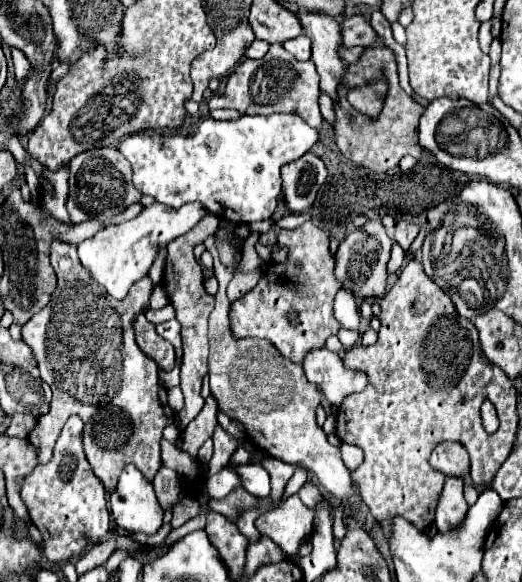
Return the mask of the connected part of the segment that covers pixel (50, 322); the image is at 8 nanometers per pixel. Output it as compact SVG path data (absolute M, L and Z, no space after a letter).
M53 239L49 247L51 267L57 273L57 289L53 291L53 299L49 307L43 307L33 319L29 319L21 327L21 341L29 345L33 357L37 361L41 379L49 383L53 391L53 399L49 403L49 411L39 415L35 429L27 435L27 441L37 449L39 463L47 463L53 453L53 445L71 415L79 415L85 423L83 429L83 445L87 461L91 463L95 475L103 481L105 491L111 491L117 483L117 477L123 465L133 463L147 479L153 479L157 469L161 467L161 449L159 441L163 437L163 429L173 423L175 413L167 403L167 393L159 385L157 363L149 359L135 343L133 335L133 317L149 309L149 297L153 291L153 283L149 277L139 279L129 295L121 301L113 299L97 281L91 279L89 271L85 271L79 261L77 247L73 243L65 243L61 239Z

